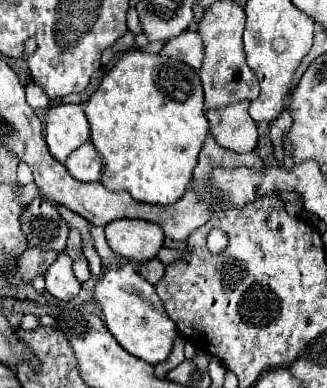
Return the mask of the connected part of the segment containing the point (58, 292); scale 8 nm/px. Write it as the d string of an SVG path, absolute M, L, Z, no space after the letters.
M59 253L55 263L47 269L45 273L45 283L47 283L47 293L53 295L55 299L61 299L61 301L69 301L73 299L79 289L81 289L81 283L75 279L73 275L73 269L71 269L71 257L67 253Z

